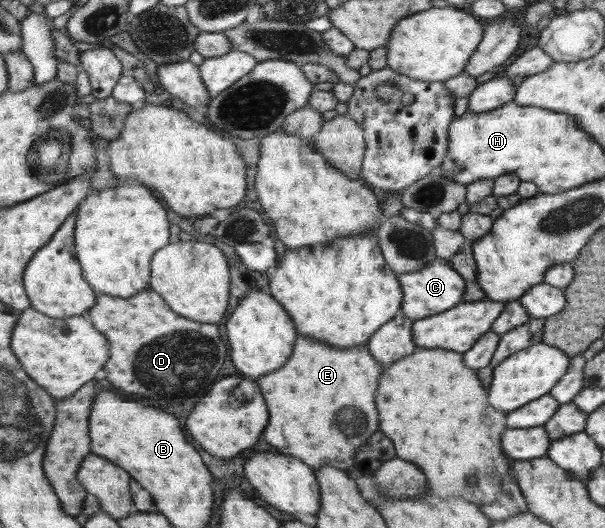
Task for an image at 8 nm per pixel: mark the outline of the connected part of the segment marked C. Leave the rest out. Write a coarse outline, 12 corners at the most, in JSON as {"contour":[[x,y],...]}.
{"contour":[[440,258],[399,274],[400,310],[416,321],[463,300],[463,275]]}

